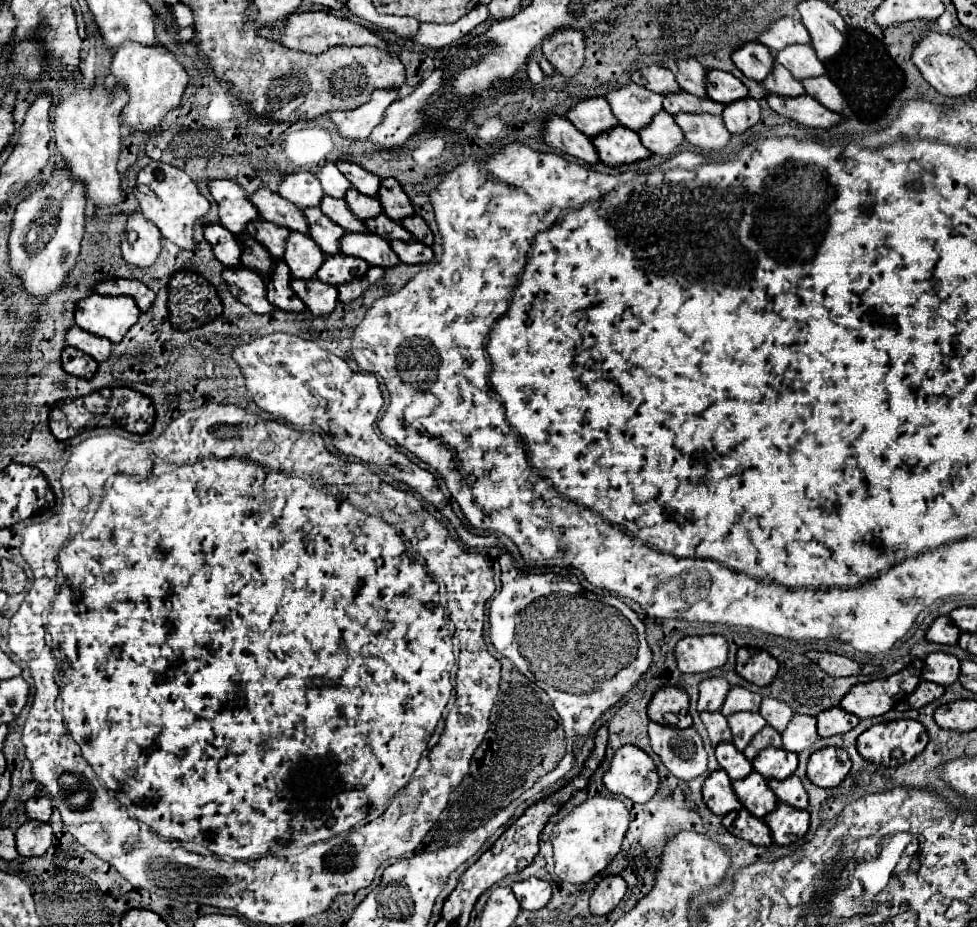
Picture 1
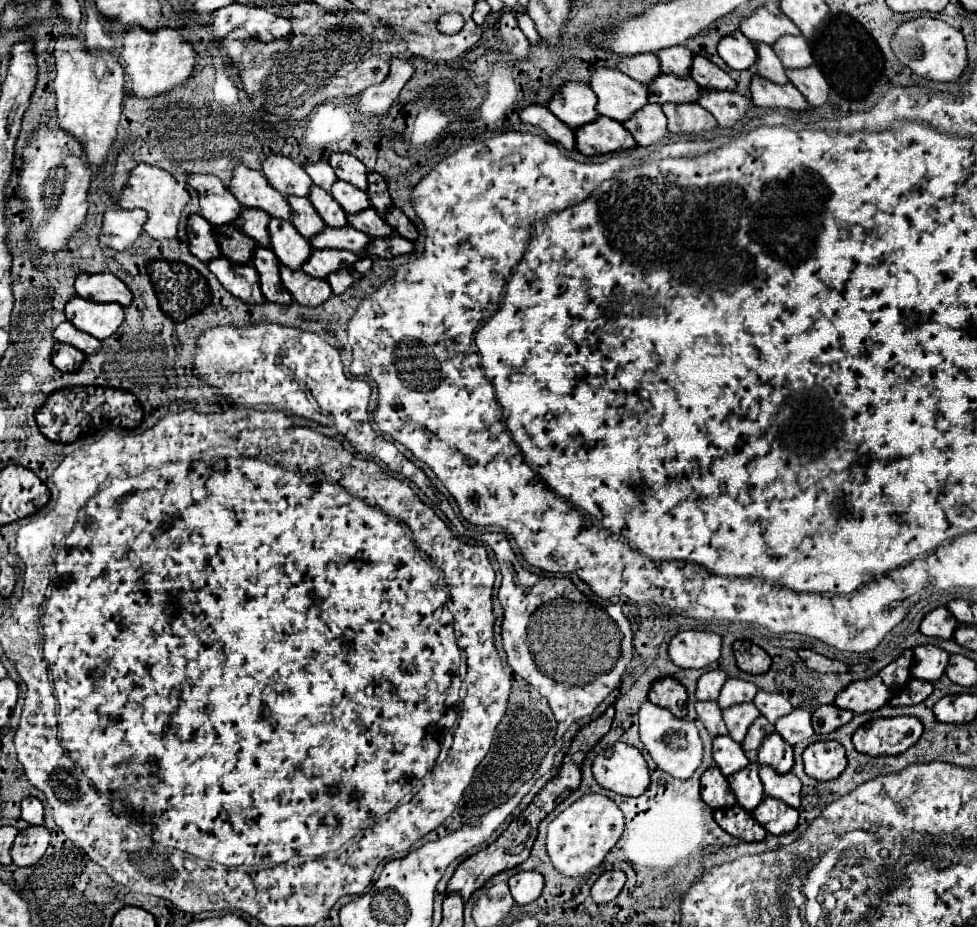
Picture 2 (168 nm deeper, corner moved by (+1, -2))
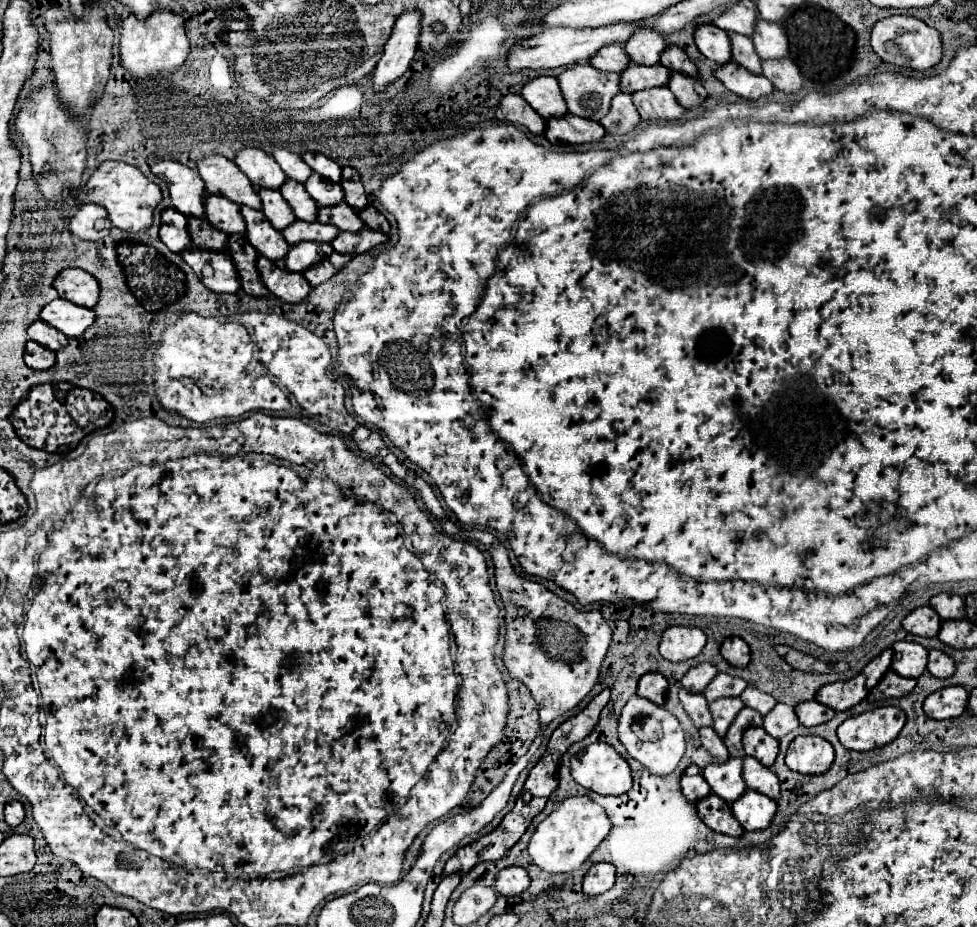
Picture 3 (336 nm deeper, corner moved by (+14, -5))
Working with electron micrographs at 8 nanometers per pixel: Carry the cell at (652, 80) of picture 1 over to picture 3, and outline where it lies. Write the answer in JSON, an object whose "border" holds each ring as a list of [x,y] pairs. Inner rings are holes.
{"border":[[[609,44],[605,48],[601,48],[595,56],[591,56],[591,66],[595,66],[597,70],[603,72],[621,72],[623,68],[627,68],[627,64],[631,62],[629,56],[625,56],[625,50],[621,48],[621,44]]]}

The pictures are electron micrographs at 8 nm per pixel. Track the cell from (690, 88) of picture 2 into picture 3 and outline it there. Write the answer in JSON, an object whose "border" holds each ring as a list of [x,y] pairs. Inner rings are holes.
{"border":[[[629,62],[629,66],[621,72],[621,92],[637,92],[653,86],[667,86],[669,80],[669,70],[661,64],[653,66],[643,66]]]}

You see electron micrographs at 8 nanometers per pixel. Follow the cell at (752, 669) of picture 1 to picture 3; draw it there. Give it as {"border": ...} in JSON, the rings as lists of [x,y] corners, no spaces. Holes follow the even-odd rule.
{"border":[[[725,638],[723,644],[721,644],[721,656],[733,664],[733,666],[739,666],[743,668],[747,662],[749,662],[749,646],[743,638]]]}

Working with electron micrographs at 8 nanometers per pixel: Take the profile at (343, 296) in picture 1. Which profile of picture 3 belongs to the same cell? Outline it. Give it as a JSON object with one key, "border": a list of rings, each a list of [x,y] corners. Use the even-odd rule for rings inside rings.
{"border":[[[329,258],[319,260],[315,266],[311,266],[311,268],[307,268],[307,270],[303,272],[303,276],[309,280],[311,286],[319,286],[319,284],[327,282],[327,280],[329,280],[331,276],[335,276],[335,274],[337,274],[337,268],[331,264]]]}

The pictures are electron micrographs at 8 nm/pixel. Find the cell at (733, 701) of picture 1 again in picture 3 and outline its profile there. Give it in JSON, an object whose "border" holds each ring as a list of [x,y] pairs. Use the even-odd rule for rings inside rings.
{"border":[[[719,672],[711,680],[711,684],[705,688],[703,694],[707,700],[717,700],[717,698],[725,698],[725,696],[739,696],[745,688],[747,688],[747,682],[743,678]]]}

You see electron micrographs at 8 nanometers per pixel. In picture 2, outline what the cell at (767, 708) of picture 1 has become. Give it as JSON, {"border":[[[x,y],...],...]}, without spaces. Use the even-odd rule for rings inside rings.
{"border":[[[760,691],[754,697],[754,705],[758,707],[758,711],[770,721],[776,723],[780,717],[788,715],[792,711],[792,705],[786,697],[778,695],[778,693],[768,693],[768,691]]]}

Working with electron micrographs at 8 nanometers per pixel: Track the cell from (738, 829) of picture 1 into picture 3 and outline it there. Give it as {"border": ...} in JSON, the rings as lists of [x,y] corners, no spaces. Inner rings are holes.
{"border":[[[709,794],[701,800],[695,802],[697,806],[697,812],[699,812],[699,818],[715,832],[719,834],[729,834],[729,836],[741,836],[743,834],[743,828],[741,824],[737,824],[733,812],[731,812],[731,806],[721,800],[719,796],[715,794]]]}

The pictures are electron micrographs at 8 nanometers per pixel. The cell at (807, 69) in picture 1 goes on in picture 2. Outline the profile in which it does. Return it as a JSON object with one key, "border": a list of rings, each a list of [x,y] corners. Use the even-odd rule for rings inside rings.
{"border":[[[802,35],[800,37],[780,37],[780,41],[776,41],[774,45],[774,51],[786,69],[804,69],[814,63],[812,49]]]}

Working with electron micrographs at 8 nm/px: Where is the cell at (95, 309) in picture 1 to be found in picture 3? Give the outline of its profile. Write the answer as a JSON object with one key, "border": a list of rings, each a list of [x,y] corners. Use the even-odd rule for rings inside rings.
{"border":[[[55,298],[53,302],[41,308],[39,318],[49,326],[57,328],[59,332],[63,332],[65,336],[81,336],[95,322],[95,312],[77,306],[69,300]]]}

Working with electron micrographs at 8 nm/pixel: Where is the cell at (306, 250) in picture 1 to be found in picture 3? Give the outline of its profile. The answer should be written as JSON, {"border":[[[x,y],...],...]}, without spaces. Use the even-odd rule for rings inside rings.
{"border":[[[243,206],[241,216],[243,216],[245,226],[247,226],[245,236],[247,236],[249,244],[259,254],[269,258],[271,262],[285,256],[285,252],[289,250],[289,244],[285,244],[283,236],[269,224],[269,220],[265,218],[265,214],[261,210],[253,210],[253,208]]]}

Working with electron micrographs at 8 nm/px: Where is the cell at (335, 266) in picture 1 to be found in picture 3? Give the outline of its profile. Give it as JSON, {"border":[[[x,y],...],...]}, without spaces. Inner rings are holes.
{"border":[[[301,242],[291,246],[289,252],[275,264],[289,272],[305,272],[305,268],[317,264],[321,256],[329,256],[329,252],[333,252],[333,248],[325,242]]]}

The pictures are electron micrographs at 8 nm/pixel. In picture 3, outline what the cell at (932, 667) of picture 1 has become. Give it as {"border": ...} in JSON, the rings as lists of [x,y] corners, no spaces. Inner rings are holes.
{"border":[[[895,642],[893,646],[893,660],[891,668],[905,678],[917,678],[925,672],[927,664],[927,650],[917,642]]]}

